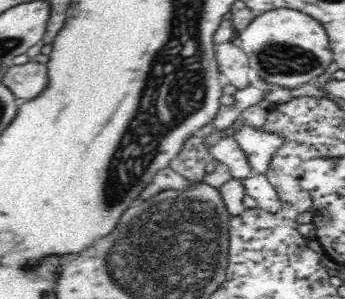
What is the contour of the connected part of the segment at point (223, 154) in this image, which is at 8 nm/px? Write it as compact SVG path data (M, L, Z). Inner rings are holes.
M231 134L227 137L220 138L213 143L210 151L213 159L221 161L226 165L227 171L234 179L244 179L252 175L248 160Z

